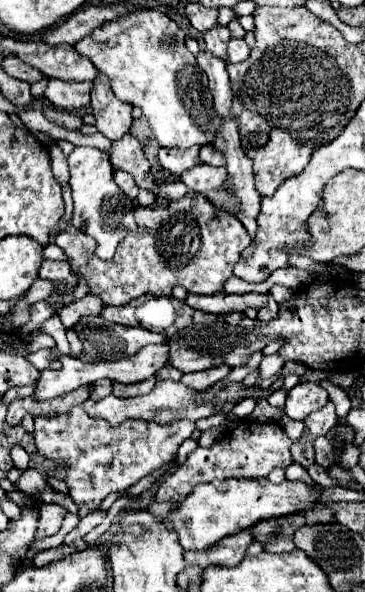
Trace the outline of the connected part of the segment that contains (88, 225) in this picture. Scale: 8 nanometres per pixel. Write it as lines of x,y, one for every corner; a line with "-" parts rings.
77,146
67,158
71,180
69,186
73,190
73,224
85,234
97,240
97,256
103,260
113,258
117,244
125,236
127,230
135,232
137,224
133,220
131,200
117,188
113,182
113,168
109,156
97,148

